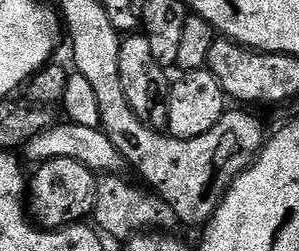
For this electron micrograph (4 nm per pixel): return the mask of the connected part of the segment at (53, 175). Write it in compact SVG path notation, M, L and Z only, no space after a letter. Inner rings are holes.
M55 158L40 165L32 173L27 184L27 212L32 223L41 230L60 230L70 224L82 223L92 213L97 193L98 173L92 172L83 162L74 162L71 158Z

